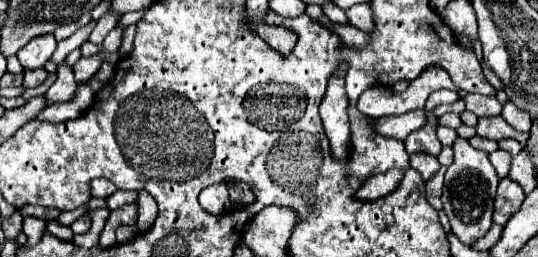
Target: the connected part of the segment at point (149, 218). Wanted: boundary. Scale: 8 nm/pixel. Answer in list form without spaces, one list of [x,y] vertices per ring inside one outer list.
[[[140,190],[136,196],[136,206],[138,206],[138,220],[136,220],[136,228],[138,232],[146,232],[150,230],[150,226],[154,224],[154,218],[158,214],[158,206],[154,202],[154,198],[146,192]]]

